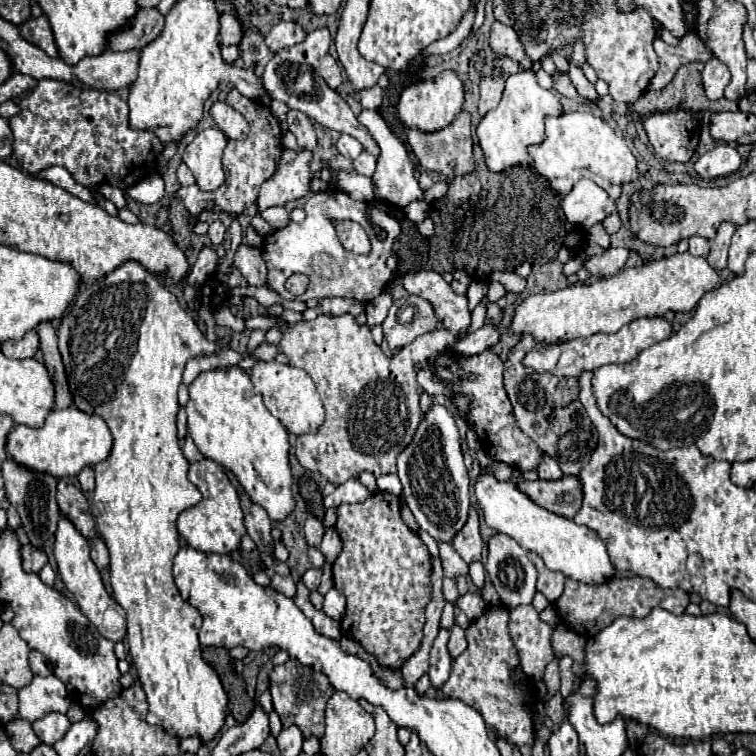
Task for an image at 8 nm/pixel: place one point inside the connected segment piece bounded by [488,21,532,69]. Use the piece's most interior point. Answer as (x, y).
(503, 40)

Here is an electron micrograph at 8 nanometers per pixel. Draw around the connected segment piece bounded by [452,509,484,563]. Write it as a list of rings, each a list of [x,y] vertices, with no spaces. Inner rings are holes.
[[[472,509],[468,513],[468,521],[466,525],[456,533],[456,537],[452,539],[452,547],[458,551],[458,555],[466,561],[480,561],[482,557],[482,537],[480,537],[480,529],[478,529],[478,513],[476,509]]]

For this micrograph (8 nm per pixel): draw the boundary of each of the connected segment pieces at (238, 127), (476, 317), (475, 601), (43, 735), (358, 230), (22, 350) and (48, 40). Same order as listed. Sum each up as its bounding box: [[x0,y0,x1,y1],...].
[[210,101,250,139],[470,303,486,333],[456,593,487,620],[32,713,70,745],[336,221,370,253],[2,329,40,359],[20,15,58,57]]

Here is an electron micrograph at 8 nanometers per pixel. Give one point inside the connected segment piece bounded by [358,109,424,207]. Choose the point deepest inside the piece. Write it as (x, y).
(394, 180)

